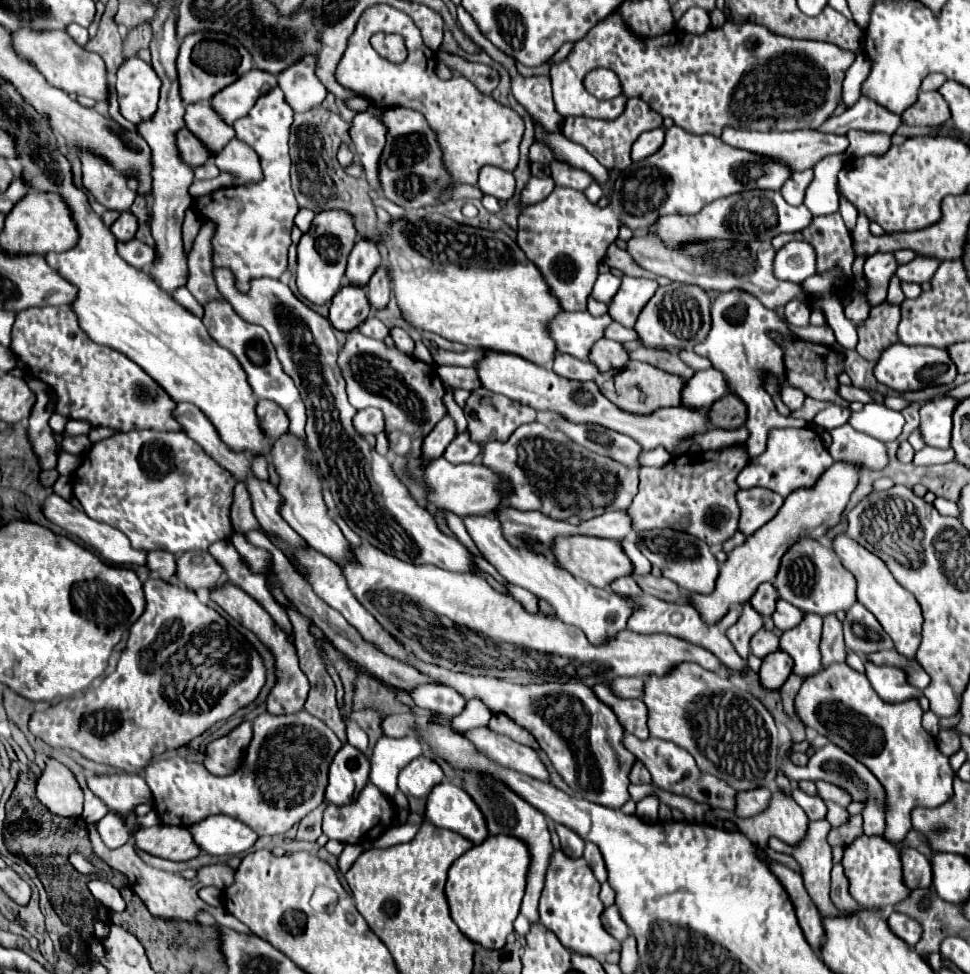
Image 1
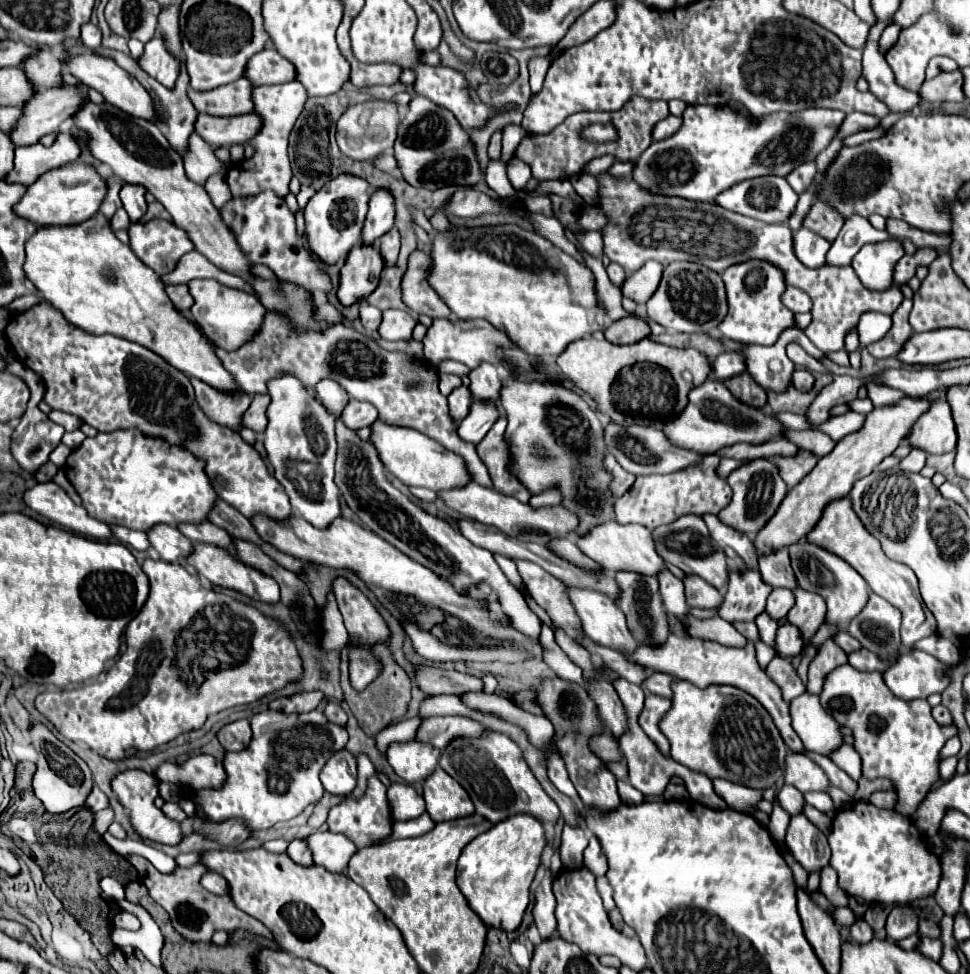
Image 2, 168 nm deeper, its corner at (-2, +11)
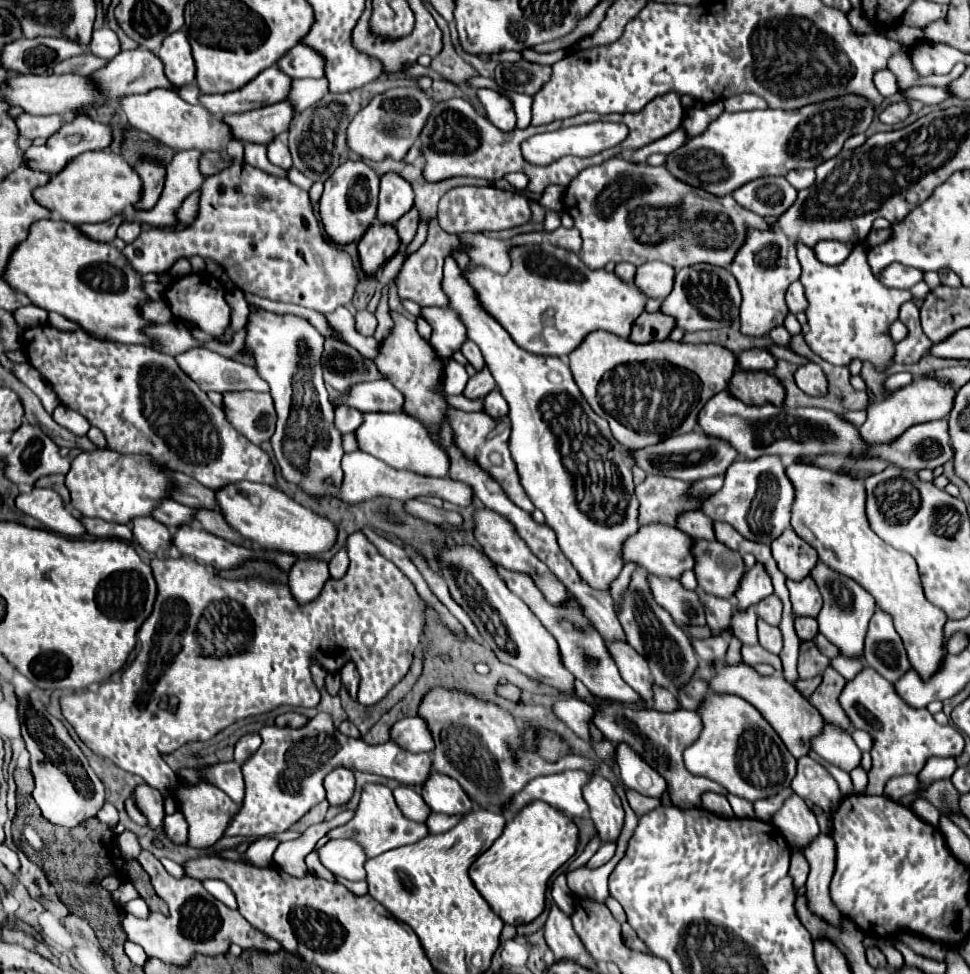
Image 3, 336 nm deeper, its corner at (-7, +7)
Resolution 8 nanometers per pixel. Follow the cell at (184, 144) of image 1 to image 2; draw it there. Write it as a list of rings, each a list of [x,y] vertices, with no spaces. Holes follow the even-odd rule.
[[[201,113],[195,123],[195,131],[213,147],[231,147],[231,145],[245,145],[249,137],[261,129],[263,121],[257,113],[237,115],[237,117],[213,117]]]

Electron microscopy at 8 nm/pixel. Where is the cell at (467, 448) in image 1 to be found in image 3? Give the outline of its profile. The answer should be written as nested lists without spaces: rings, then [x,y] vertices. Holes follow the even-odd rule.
[[[490,391],[484,397],[484,409],[482,411],[492,419],[500,419],[500,417],[508,415],[508,405],[506,405],[506,399],[500,395],[500,391]]]

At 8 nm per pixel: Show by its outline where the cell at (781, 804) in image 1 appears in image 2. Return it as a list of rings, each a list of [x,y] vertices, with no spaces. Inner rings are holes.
[[[805,815],[791,817],[785,843],[807,873],[819,873],[829,863],[827,837]]]

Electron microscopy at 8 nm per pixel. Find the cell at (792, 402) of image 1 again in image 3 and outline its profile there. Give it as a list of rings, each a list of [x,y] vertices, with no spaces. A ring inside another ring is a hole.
[[[806,363],[806,365],[798,367],[798,371],[796,371],[794,377],[796,377],[796,385],[804,393],[816,395],[816,397],[820,397],[820,395],[826,393],[826,387],[828,387],[826,377],[824,377],[824,371],[816,363]]]

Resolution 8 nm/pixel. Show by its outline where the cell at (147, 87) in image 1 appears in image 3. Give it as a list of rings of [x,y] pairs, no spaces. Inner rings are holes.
[[[184,31],[170,33],[164,39],[164,43],[156,55],[160,57],[160,61],[164,65],[164,75],[168,77],[168,81],[174,87],[180,87],[180,85],[194,81],[196,67],[194,67],[190,43],[188,43]]]

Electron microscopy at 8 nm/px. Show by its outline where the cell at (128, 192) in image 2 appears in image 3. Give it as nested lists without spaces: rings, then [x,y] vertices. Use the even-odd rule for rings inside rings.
[[[138,161],[136,173],[142,177],[142,195],[140,195],[140,201],[134,203],[134,209],[148,211],[156,205],[156,201],[162,195],[166,169],[162,165],[156,165],[154,161]]]

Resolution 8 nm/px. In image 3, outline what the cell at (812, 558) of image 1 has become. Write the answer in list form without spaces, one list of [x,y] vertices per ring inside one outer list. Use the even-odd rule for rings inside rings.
[[[822,561],[816,563],[816,567],[810,571],[810,577],[816,581],[824,597],[824,607],[816,619],[820,633],[840,649],[840,655],[846,655],[846,657],[862,655],[868,621],[876,609],[874,597],[862,585],[858,585],[856,581],[852,581],[842,573],[834,573],[834,569],[826,567]]]

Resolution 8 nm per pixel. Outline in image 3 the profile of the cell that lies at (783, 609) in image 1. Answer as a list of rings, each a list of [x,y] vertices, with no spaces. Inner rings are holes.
[[[770,595],[756,605],[756,613],[770,625],[780,625],[782,619],[782,601],[778,595]]]

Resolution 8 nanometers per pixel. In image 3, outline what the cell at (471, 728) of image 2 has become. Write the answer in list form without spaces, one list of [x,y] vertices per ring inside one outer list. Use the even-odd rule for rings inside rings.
[[[406,717],[392,727],[392,739],[408,751],[426,751],[434,749],[432,733],[428,723],[422,717]]]

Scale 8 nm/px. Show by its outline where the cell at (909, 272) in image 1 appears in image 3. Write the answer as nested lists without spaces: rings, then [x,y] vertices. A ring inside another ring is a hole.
[[[890,265],[890,269],[882,273],[882,283],[894,289],[910,289],[914,287],[914,283],[920,283],[920,281],[922,281],[922,271],[910,269],[906,265]]]

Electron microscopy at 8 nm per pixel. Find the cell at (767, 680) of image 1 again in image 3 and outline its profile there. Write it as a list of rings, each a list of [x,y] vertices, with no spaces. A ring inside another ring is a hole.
[[[796,617],[794,629],[800,641],[812,641],[818,635],[818,623],[812,617]]]

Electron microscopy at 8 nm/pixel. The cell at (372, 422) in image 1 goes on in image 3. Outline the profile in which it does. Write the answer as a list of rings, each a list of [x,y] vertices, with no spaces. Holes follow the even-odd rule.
[[[338,405],[336,407],[336,421],[334,425],[338,425],[338,429],[342,433],[354,433],[360,425],[362,425],[362,411],[350,405]]]

